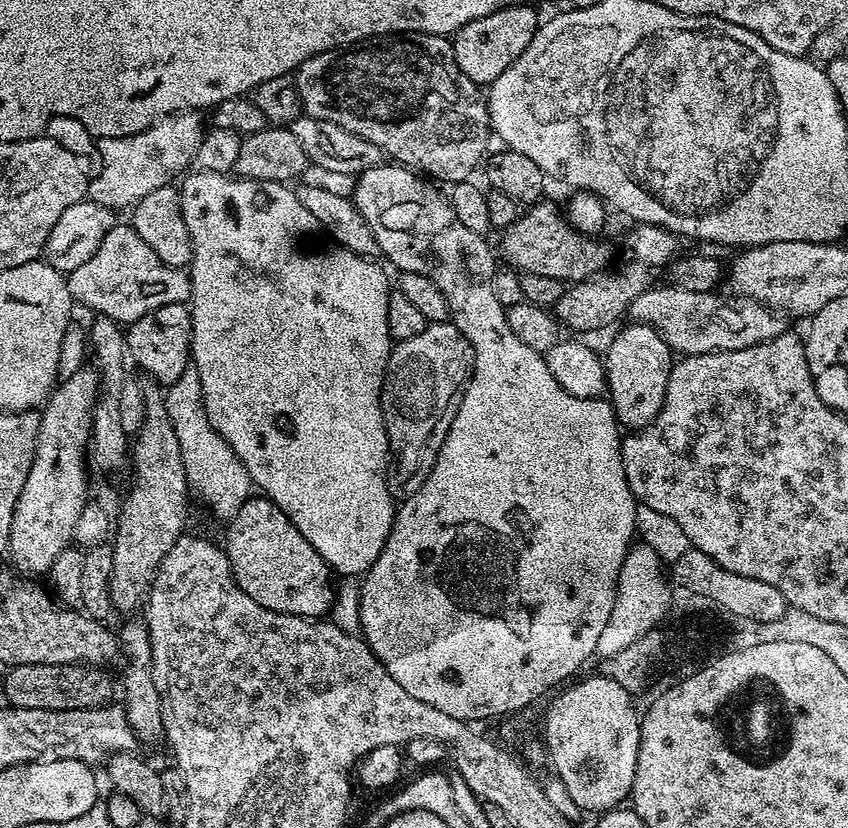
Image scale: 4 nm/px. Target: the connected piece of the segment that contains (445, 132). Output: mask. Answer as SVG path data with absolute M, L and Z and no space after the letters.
M409 32L331 48L302 62L294 79L303 115L336 123L360 135L380 148L389 161L413 169L433 181L448 180L449 185L458 184L469 179L473 175L471 172L476 167L477 171L485 159L484 147L490 137L488 105L481 89L458 70L452 42L447 36Z

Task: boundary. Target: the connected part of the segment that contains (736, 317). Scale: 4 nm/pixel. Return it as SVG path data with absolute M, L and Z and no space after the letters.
M653 286L634 298L627 315L635 323L650 326L668 343L673 353L681 357L746 350L746 346L758 346L770 338L778 338L786 330L785 317L762 304L741 303L739 308L731 299L723 300L712 292L682 290L675 286Z

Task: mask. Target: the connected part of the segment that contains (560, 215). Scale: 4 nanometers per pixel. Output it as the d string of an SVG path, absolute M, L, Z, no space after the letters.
M548 198L531 205L508 228L503 229L500 252L508 264L513 264L520 272L547 274L565 282L589 280L598 276L613 263L612 252L600 238L581 238L566 223L565 213Z

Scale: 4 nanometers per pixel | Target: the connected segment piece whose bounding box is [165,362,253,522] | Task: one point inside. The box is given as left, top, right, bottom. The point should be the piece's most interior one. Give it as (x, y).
(215, 474)

